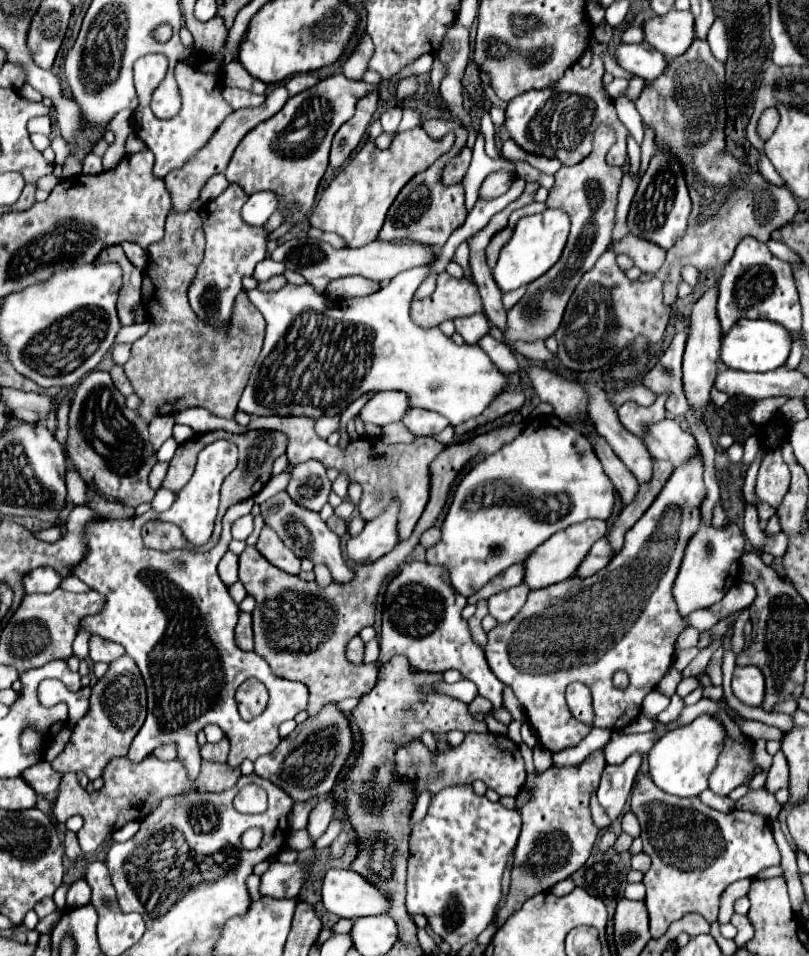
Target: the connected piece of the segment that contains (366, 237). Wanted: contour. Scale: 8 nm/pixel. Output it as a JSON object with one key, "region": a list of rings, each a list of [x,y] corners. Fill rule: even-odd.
{"region":[[[411,129],[395,135],[391,147],[379,149],[373,139],[363,145],[363,149],[339,171],[339,175],[323,191],[319,203],[315,205],[309,223],[321,231],[333,231],[347,241],[347,247],[361,247],[377,239],[385,215],[403,189],[403,185],[419,171],[427,169],[439,155],[447,153],[453,145],[453,135],[445,135],[441,141],[427,137],[423,129]]]}

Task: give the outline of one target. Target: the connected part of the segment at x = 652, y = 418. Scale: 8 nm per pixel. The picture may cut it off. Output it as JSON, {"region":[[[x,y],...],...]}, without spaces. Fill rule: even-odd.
{"region":[[[666,393],[657,396],[655,403],[651,407],[641,407],[641,405],[637,405],[633,401],[623,403],[617,409],[621,423],[625,425],[627,431],[631,431],[633,435],[639,437],[647,423],[655,423],[655,421],[661,421],[661,419],[665,418],[665,402],[667,397]]]}

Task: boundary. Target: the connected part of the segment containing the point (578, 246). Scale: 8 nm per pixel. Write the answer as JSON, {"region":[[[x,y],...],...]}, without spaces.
{"region":[[[601,125],[595,133],[595,147],[593,153],[583,159],[577,165],[571,167],[561,167],[555,173],[555,185],[549,191],[549,199],[545,205],[549,209],[561,209],[569,215],[571,219],[571,233],[567,239],[567,245],[555,263],[551,271],[535,279],[531,287],[527,287],[525,295],[521,301],[509,311],[507,319],[507,331],[505,337],[515,341],[537,341],[537,339],[547,339],[553,335],[561,323],[565,305],[577,287],[579,279],[583,277],[585,271],[589,271],[595,265],[595,259],[607,251],[611,245],[611,233],[615,227],[615,205],[617,205],[617,189],[619,181],[623,177],[621,167],[611,167],[605,163],[605,153],[607,149],[615,143],[615,133],[607,125]]]}

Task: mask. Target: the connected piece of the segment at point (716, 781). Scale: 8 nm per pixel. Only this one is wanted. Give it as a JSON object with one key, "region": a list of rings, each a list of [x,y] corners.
{"region":[[[727,737],[719,763],[709,777],[709,789],[717,795],[729,795],[735,787],[745,783],[753,773],[751,751],[753,751],[753,745],[749,741],[733,743]]]}

